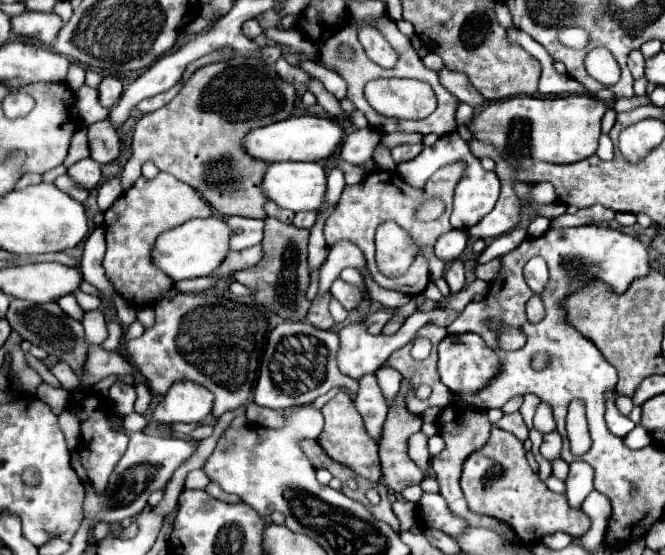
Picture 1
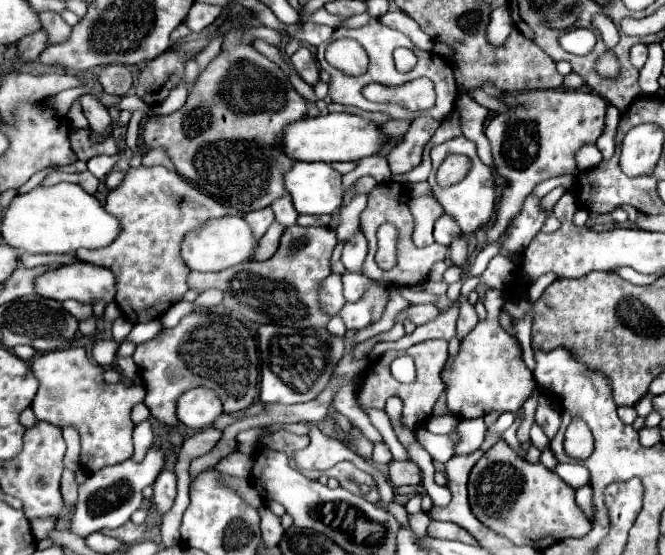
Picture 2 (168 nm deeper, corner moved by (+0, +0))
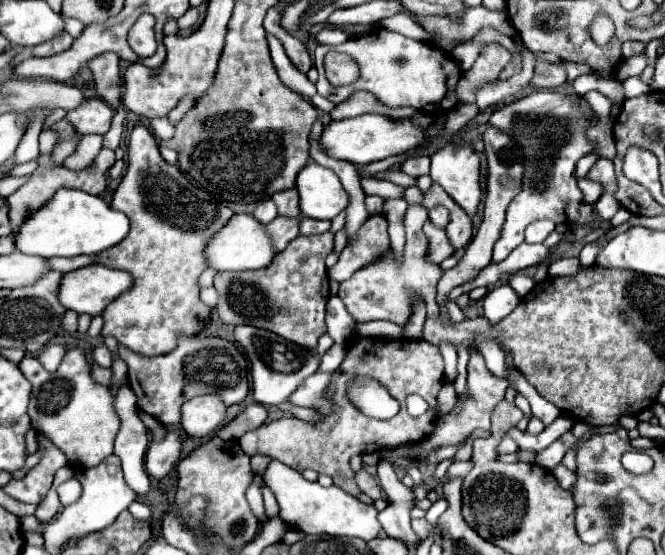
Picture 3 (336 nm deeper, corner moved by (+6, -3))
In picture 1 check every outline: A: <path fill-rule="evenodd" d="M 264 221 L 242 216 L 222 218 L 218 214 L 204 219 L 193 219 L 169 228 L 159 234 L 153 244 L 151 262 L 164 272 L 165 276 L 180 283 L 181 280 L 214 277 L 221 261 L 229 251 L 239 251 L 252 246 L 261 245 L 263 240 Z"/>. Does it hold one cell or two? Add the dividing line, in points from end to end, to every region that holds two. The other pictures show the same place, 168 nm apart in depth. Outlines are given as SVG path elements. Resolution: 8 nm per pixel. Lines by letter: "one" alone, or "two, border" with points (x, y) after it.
A: two, border (224, 218), (229, 232), (229, 250)

